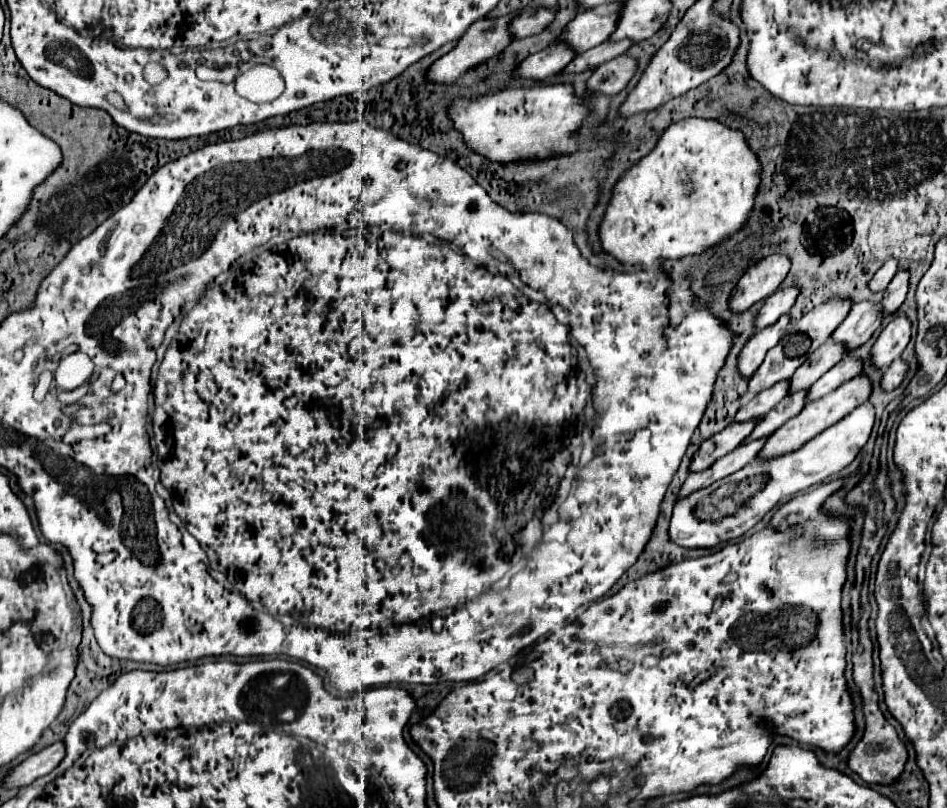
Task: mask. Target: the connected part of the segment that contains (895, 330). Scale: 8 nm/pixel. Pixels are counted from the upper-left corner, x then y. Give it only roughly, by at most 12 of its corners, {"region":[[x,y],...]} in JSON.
{"region":[[897,315],[871,345],[873,367],[885,371],[901,357],[911,323]]}

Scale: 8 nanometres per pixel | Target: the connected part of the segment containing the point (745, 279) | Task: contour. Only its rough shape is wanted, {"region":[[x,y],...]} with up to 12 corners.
{"region":[[785,255],[757,261],[737,281],[729,309],[741,313],[773,295],[787,273]]}

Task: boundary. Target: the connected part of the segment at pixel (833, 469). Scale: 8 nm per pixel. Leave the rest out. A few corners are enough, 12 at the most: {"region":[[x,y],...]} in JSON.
{"region":[[863,403],[801,449],[673,507],[679,547],[715,547],[841,473],[875,421]]}

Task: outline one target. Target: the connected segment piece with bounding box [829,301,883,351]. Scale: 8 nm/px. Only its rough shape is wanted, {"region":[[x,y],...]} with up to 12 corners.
{"region":[[857,303],[831,333],[847,351],[863,345],[883,321],[879,303]]}

